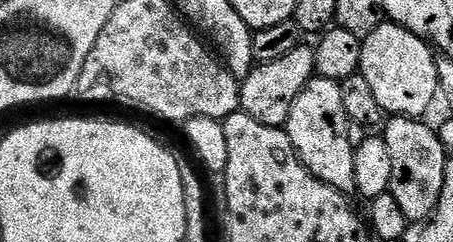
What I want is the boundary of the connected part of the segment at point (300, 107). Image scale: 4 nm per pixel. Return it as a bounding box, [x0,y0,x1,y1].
[285,77,355,192]

